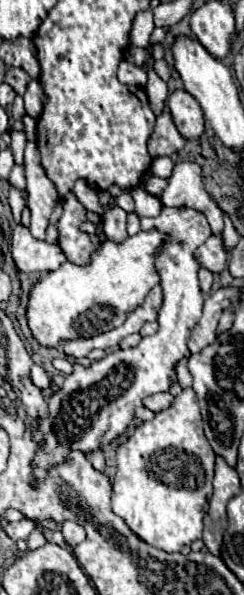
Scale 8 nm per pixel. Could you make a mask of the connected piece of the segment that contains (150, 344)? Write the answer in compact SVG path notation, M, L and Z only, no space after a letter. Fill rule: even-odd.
M163 208L155 218L141 218L141 230L157 230L167 236L161 252L155 256L155 268L163 288L163 306L157 318L159 330L153 336L145 336L135 348L109 352L87 368L75 364L73 372L65 376L63 386L47 398L51 418L39 418L29 428L33 442L39 446L33 458L33 486L43 482L53 466L67 462L71 450L91 454L125 434L135 420L135 408L143 406L143 398L169 392L169 386L177 382L177 362L189 356L187 338L199 322L205 302L197 278L199 260L195 258L195 250L213 234L211 226L201 210Z

